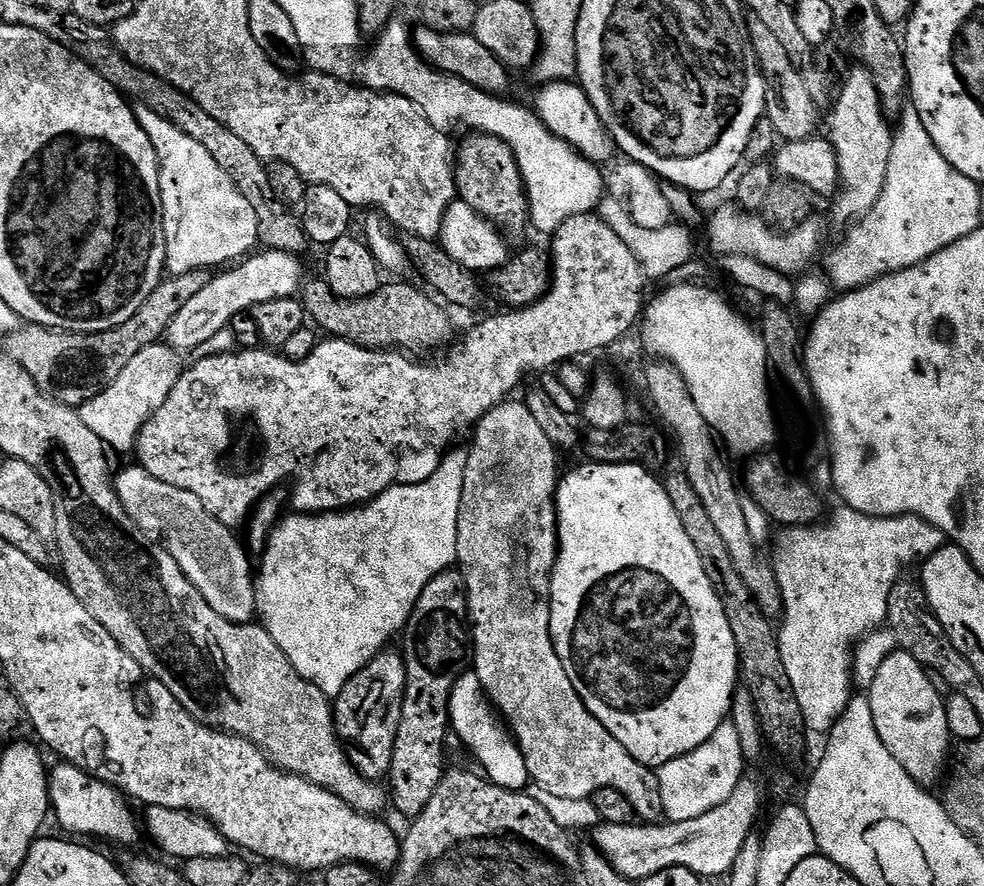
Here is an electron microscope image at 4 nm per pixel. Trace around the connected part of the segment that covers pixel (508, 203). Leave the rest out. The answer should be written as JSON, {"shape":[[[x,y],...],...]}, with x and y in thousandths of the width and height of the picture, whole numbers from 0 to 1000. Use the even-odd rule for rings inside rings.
{"shape":[[[476,151],[468,163],[465,163],[463,178],[463,214],[466,225],[474,227],[482,238],[492,247],[503,253],[505,257],[516,262],[528,262],[538,252],[537,219],[533,216],[533,203],[528,200],[528,185],[520,173],[520,167],[507,155],[499,151]]]}

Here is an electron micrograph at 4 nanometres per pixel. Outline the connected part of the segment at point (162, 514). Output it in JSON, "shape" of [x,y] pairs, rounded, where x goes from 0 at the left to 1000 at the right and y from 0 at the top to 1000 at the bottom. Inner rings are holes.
{"shape":[[[141,526],[126,528],[119,537],[117,534],[116,550],[127,584],[135,587],[133,590],[143,602],[162,611],[214,686],[239,704],[255,704],[261,699],[258,646],[252,642],[246,614],[244,620],[243,612],[236,606],[237,597],[218,587],[197,558],[161,544],[161,540]]]}

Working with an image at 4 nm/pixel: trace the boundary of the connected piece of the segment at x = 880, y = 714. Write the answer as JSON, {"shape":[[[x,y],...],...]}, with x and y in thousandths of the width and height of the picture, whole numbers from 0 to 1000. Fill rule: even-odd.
{"shape":[[[912,734],[904,738],[904,743],[900,743],[900,747],[896,747],[886,775],[880,781],[884,792],[884,806],[888,806],[888,824],[892,824],[892,833],[896,833],[900,847],[909,851],[913,865],[917,865],[917,869],[925,874],[927,881],[936,887],[947,887],[943,885],[949,884],[955,875],[955,879],[960,875],[961,863],[965,858],[963,835],[968,834],[967,825],[963,823],[960,787],[955,787],[955,781],[947,773],[946,766],[948,764],[924,736]]]}

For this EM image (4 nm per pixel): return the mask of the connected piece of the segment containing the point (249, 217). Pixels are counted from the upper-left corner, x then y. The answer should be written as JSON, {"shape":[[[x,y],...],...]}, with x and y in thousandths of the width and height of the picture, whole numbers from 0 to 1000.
{"shape":[[[142,120],[137,123],[140,138],[144,147],[148,147],[148,156],[159,170],[159,182],[163,185],[163,255],[167,263],[169,278],[169,302],[174,310],[189,309],[193,305],[202,302],[218,304],[218,298],[231,299],[233,296],[243,295],[251,290],[261,279],[262,242],[258,242],[258,233],[238,210],[234,196],[217,183],[213,169],[205,165],[205,160],[197,160],[193,151],[185,151],[181,142],[177,142],[169,133],[157,129],[157,124]]]}

